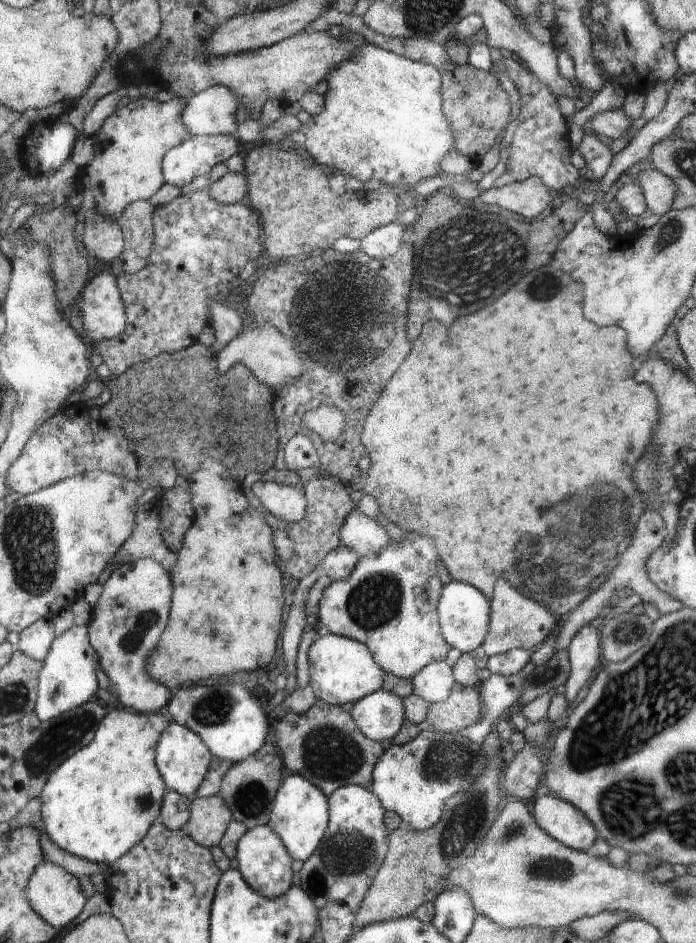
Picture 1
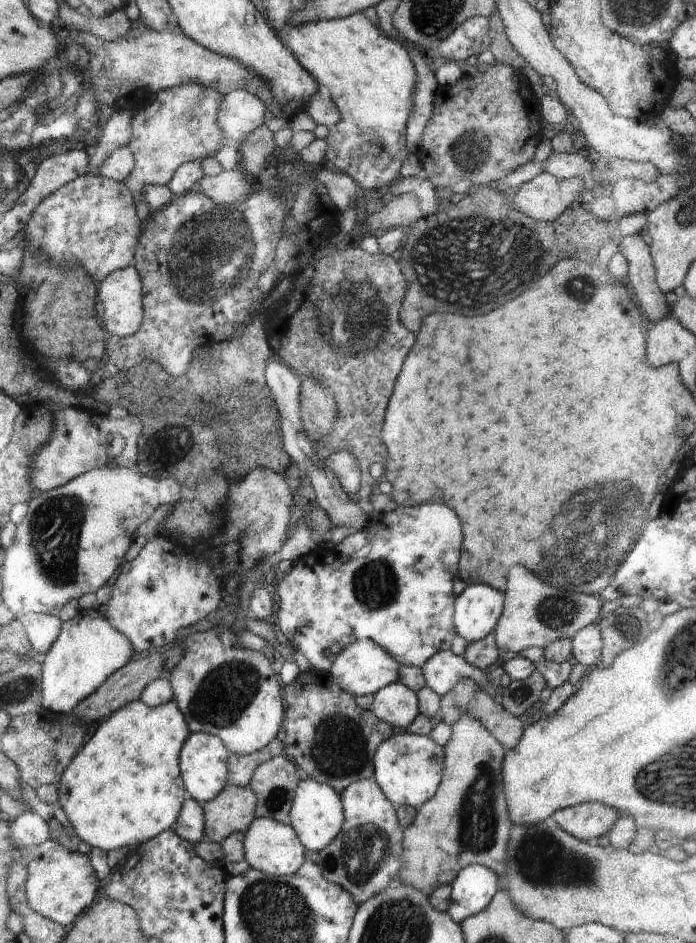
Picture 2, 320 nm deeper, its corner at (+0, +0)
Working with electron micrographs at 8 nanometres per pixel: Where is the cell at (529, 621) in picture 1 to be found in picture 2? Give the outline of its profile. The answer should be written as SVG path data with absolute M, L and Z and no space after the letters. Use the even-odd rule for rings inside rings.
M522 565L512 566L507 574L506 605L503 615L495 627L494 637L501 651L521 654L533 647L542 650L555 644L560 638L574 639L575 635L600 616L600 596L576 594L568 588L556 588L543 582Z

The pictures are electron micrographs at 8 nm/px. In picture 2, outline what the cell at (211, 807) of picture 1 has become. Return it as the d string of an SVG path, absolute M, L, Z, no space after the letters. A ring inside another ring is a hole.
M228 784L214 800L203 803L204 839L222 844L233 833L246 833L254 824L255 792L248 787Z

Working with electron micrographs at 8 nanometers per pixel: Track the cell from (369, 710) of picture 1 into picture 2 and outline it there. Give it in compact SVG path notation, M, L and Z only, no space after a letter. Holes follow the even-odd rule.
M399 681L374 694L371 712L382 722L406 730L416 717L416 694Z

